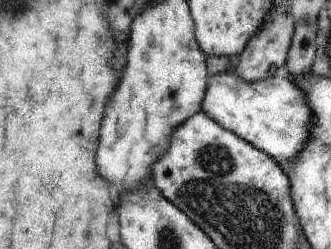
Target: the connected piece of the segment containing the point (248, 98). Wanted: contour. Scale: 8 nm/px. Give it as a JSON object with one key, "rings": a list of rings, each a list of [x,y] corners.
{"rings":[[[233,73],[212,75],[210,87],[202,102],[206,113],[226,131],[266,152],[282,167],[294,163],[307,149],[315,127],[315,119],[307,95],[295,83],[276,76],[246,83]]]}

